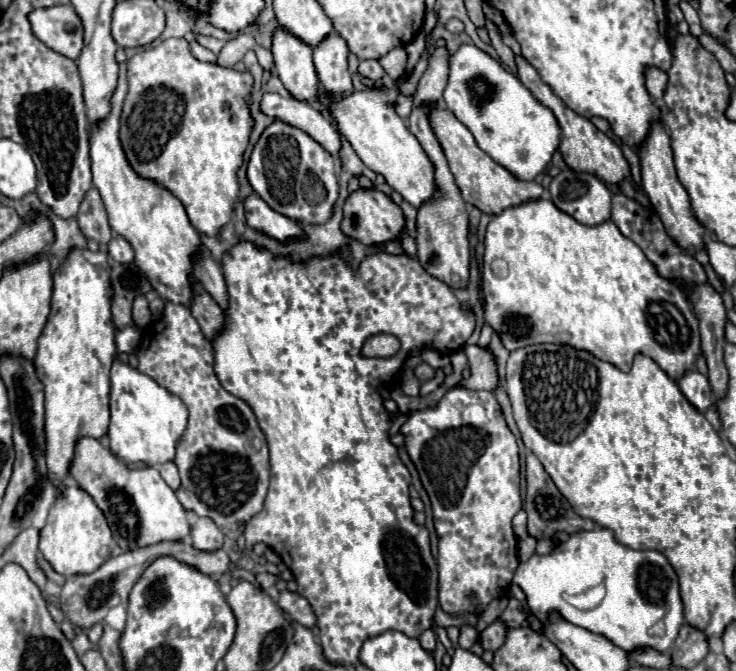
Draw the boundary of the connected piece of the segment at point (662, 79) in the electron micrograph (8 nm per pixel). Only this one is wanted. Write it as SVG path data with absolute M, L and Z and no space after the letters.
M646 68L644 70L644 80L646 80L646 90L654 100L660 100L664 96L664 88L668 82L668 76L660 68Z

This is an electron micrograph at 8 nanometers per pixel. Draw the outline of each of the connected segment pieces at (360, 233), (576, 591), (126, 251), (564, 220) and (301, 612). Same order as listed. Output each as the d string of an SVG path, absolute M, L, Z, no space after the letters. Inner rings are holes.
M358 188L356 192L352 192L346 202L344 202L344 208L342 208L344 216L342 216L342 222L340 222L340 230L362 242L362 244L382 244L382 242L388 242L392 238L400 238L400 232L404 228L404 214L402 210L380 190L376 188Z
M606 528L572 534L548 556L534 554L518 566L512 582L524 590L528 606L536 618L544 620L548 610L558 610L568 622L594 634L602 634L626 652L644 646L666 650L674 644L678 630L684 624L678 576L666 556L656 550L640 552L622 546L614 540L612 530ZM662 618L666 634L662 638L650 636L648 628ZM660 640L664 644L660 644Z
M114 236L108 242L108 254L110 254L112 260L116 260L120 264L128 264L128 262L134 260L134 250L122 236Z
M546 198L528 200L490 218L484 234L482 281L484 320L510 352L542 342L568 344L592 352L624 372L630 370L636 354L644 354L672 380L690 370L702 352L696 316L680 296L680 288L658 276L656 268L644 260L644 252L632 240L620 236L616 224L610 220L596 226L580 224Z
M288 590L280 592L280 600L278 600L280 608L284 608L284 612L288 612L288 616L292 620L296 620L298 624L306 626L306 628L312 628L316 624L316 614L314 610L310 608L308 600L302 598L300 594L292 594Z

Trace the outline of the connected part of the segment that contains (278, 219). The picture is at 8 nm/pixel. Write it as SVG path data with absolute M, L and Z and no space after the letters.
M252 194L246 198L244 202L246 208L246 220L248 226L262 230L264 234L276 238L276 240L286 240L290 236L302 236L302 228L288 216L278 214L276 210L272 210L260 196Z

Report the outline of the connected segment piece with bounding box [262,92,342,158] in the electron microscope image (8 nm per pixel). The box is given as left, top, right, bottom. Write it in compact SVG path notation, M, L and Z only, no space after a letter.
M266 92L262 98L262 112L272 118L284 120L294 128L304 130L316 142L320 142L334 158L340 154L342 150L340 132L318 108L306 102L300 102L296 98L282 98L278 94Z

